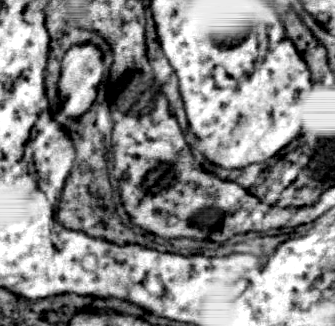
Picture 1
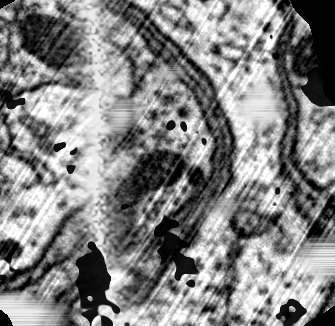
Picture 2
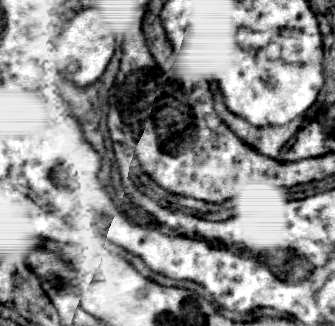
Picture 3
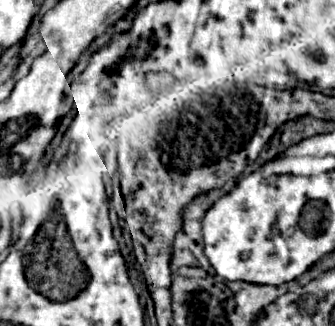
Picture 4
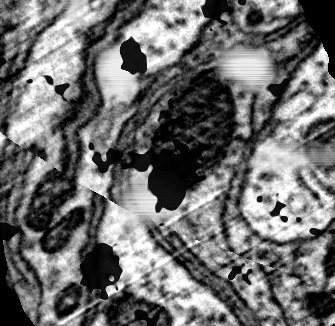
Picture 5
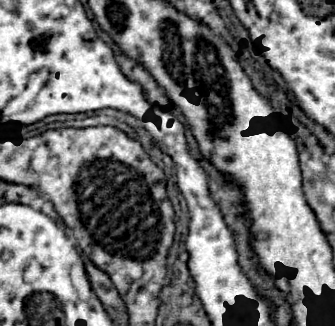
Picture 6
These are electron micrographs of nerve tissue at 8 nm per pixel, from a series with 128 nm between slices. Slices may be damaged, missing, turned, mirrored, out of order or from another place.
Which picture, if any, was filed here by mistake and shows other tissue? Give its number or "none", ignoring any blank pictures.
none

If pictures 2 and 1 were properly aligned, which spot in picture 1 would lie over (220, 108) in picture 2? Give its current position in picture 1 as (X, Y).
(190, 249)

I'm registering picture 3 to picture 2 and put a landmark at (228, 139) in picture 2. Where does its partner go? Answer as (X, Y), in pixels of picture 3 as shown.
(164, 217)

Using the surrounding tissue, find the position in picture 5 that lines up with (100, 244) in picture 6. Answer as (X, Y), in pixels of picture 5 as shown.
(237, 136)

